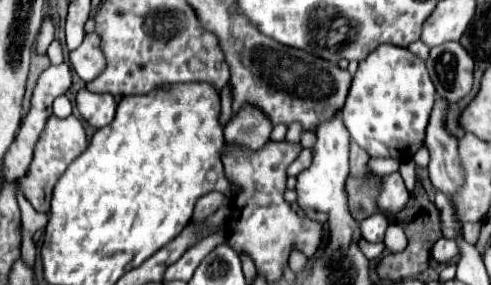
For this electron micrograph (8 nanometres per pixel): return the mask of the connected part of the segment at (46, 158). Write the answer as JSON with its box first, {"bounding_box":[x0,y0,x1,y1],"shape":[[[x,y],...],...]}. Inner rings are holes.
{"bounding_box":[22,116,88,212],"shape":[[[50,116],[48,122],[46,122],[46,128],[36,144],[36,150],[34,150],[34,160],[30,164],[30,170],[26,174],[26,178],[22,180],[22,190],[24,190],[24,196],[30,200],[30,204],[44,212],[44,210],[50,210],[50,200],[52,200],[52,188],[54,184],[58,182],[58,178],[64,174],[64,170],[68,168],[68,164],[80,156],[88,146],[88,138],[86,138],[86,130],[80,122],[80,118],[76,116],[68,116],[68,118],[56,118],[56,116]]]}

